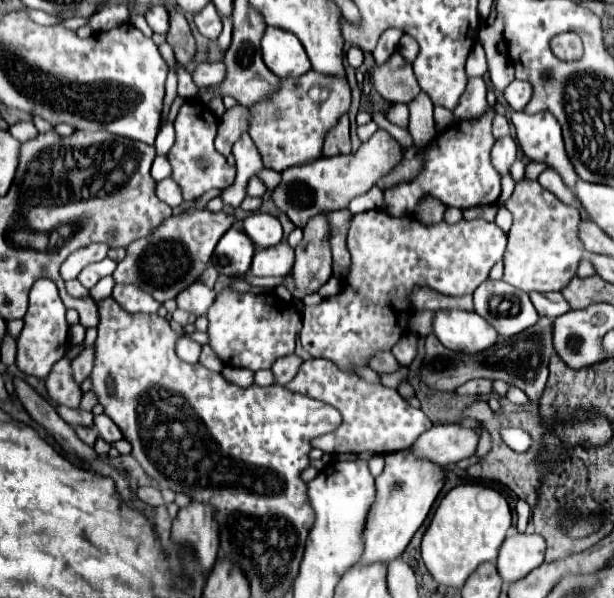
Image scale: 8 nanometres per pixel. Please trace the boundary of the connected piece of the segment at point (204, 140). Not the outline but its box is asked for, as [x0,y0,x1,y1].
[169,101,235,201]

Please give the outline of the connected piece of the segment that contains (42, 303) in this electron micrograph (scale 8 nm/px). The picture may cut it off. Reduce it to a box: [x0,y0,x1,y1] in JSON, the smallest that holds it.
[16,278,69,379]

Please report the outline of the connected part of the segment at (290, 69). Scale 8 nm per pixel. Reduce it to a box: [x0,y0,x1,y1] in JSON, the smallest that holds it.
[261,27,311,77]

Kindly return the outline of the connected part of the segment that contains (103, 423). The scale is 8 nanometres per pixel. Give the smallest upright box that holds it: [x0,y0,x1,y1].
[95,415,123,443]

